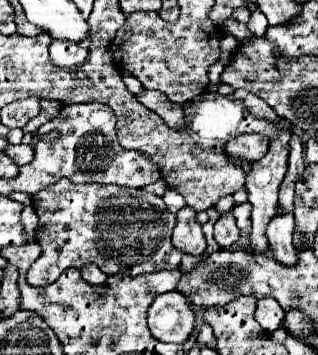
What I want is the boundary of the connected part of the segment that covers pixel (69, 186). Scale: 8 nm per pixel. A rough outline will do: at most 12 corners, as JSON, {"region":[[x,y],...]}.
{"region":[[63,178],[31,200],[31,286],[179,268],[161,196]]}

